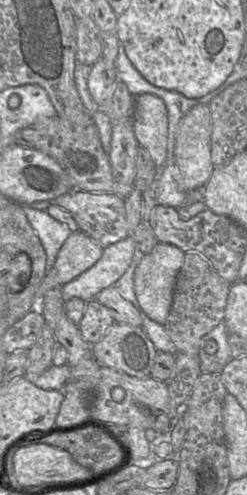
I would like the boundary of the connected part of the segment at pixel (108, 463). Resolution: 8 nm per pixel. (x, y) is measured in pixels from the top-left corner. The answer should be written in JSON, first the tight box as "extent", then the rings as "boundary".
{"extent":[42,424,125,473],"boundary":[[[86,424],[69,433],[53,434],[42,444],[68,452],[77,464],[99,473],[120,464],[125,457],[124,450],[111,433],[94,424]]]}

